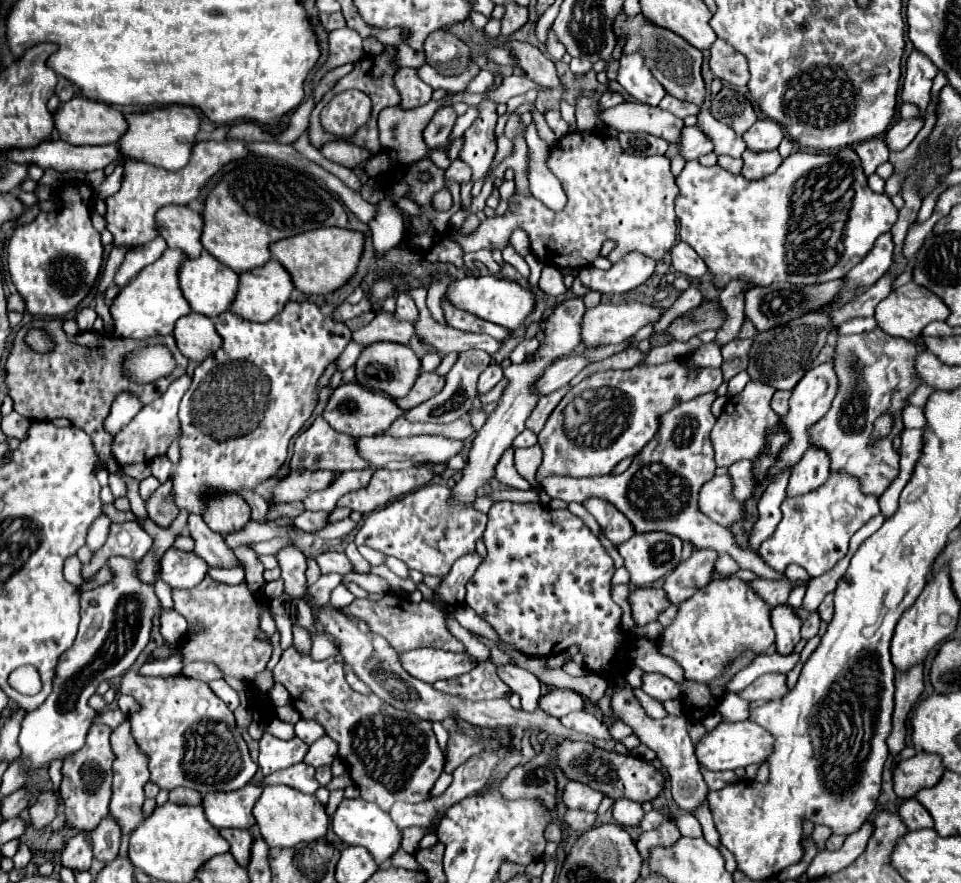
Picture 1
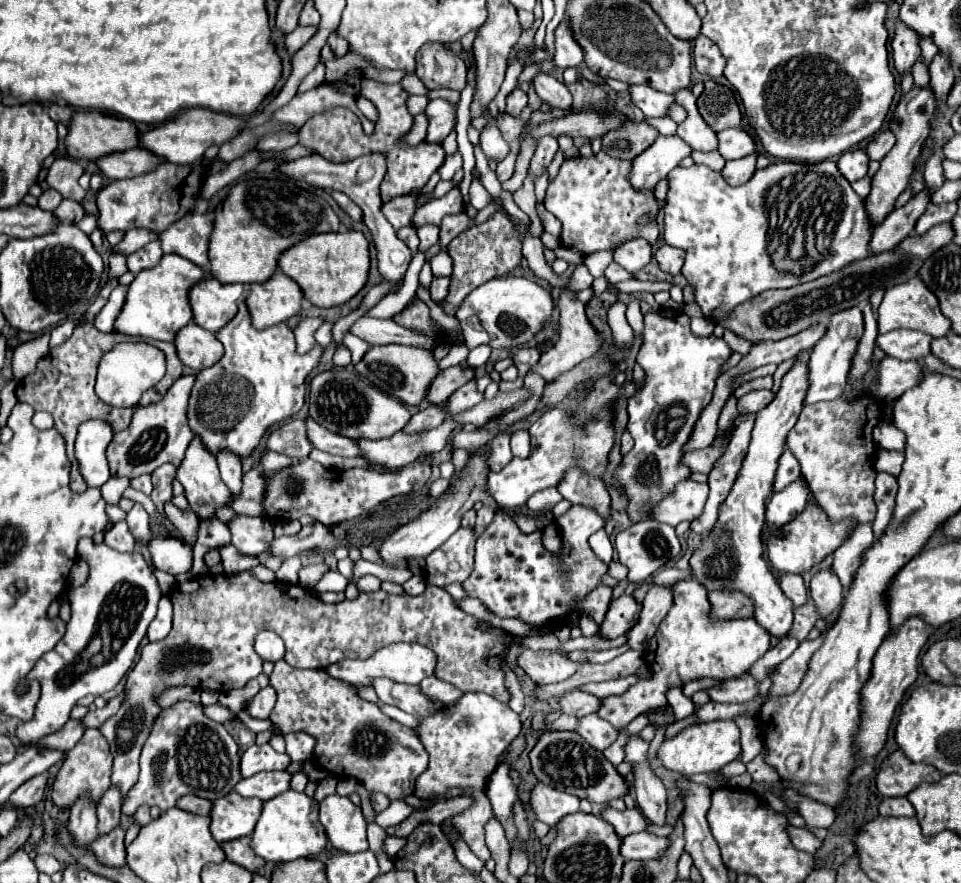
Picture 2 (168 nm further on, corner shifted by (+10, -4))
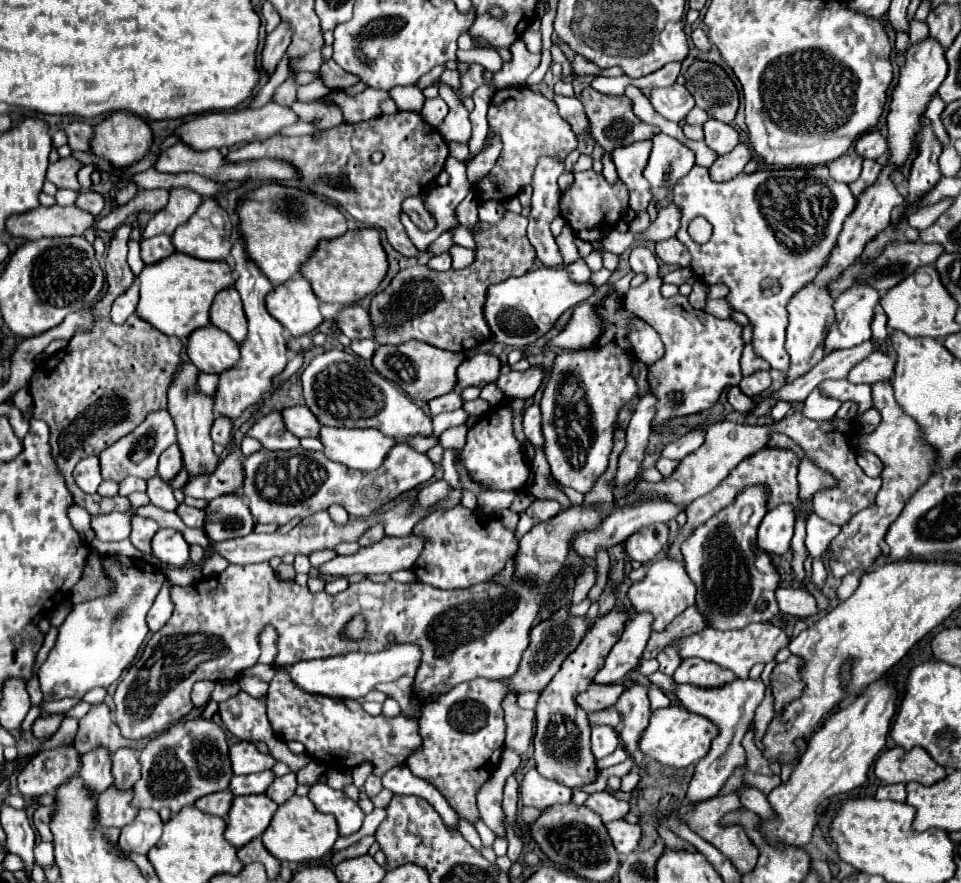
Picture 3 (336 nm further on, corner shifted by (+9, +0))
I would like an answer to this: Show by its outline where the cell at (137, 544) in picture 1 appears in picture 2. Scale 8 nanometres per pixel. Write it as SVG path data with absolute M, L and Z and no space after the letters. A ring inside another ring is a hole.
M126 521L114 523L112 531L108 531L104 535L104 541L110 541L110 547L116 549L116 551L122 551L122 553L130 553L136 547L134 541L132 541L132 533L130 533Z

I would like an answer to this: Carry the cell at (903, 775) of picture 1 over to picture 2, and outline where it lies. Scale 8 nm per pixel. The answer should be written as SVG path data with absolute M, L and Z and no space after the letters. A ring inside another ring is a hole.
M894 751L882 761L876 773L876 787L882 795L902 797L922 783L940 781L940 771L926 763L912 763L902 751Z

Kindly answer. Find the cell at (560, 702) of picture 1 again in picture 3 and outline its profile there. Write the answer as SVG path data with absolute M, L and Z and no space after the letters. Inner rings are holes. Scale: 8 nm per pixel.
M589 685L589 689L577 695L577 705L587 713L613 707L623 689L623 685Z

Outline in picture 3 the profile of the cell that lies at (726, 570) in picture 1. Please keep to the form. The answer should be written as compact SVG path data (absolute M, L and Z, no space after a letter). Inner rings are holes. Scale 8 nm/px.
M731 387L729 393L727 393L727 399L729 399L729 403L733 405L733 409L739 411L741 415L749 415L749 413L753 411L753 401L751 401L751 397L743 395L743 393L739 391L739 387Z

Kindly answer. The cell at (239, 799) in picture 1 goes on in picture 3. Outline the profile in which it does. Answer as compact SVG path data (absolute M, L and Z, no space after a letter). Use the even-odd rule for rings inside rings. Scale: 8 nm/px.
M265 795L233 797L233 805L225 817L225 839L235 847L243 847L267 829L275 811L277 803Z

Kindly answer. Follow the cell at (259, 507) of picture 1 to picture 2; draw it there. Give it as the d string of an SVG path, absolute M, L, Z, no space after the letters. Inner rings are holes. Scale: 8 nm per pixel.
M220 449L218 451L218 467L220 467L220 475L222 481L228 485L228 489L232 493L240 493L240 485L242 485L242 463L240 457L228 449Z

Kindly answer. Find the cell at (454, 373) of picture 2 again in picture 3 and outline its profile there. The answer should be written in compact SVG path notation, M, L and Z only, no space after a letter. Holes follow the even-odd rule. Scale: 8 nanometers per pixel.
M475 353L457 367L457 387L485 387L499 377L501 361L491 353Z

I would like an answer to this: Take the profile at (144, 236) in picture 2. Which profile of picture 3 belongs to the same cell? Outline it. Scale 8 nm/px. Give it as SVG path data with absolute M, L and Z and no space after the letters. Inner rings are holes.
M173 189L165 209L155 213L143 229L143 239L153 235L171 235L181 223L185 223L201 205L201 195L191 189Z

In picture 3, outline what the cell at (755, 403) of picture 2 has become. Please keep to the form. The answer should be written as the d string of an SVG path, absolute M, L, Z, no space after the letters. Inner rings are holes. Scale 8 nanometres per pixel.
M759 371L753 373L751 377L743 377L743 381L739 383L739 389L747 395L747 397L755 397L761 395L763 391L767 391L771 387L771 375L767 371Z

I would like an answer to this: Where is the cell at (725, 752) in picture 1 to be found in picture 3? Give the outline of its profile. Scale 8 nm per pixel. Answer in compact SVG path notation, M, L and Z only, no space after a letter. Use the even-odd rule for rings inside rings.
M671 705L651 713L649 727L641 737L641 751L663 765L683 769L695 765L699 759L705 757L705 753L709 753L713 737L717 737L717 725L709 723L707 717L691 713L679 705Z

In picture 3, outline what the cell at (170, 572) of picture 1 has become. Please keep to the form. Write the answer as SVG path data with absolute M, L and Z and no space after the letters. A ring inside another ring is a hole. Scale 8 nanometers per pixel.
M159 529L151 541L151 549L167 567L183 567L189 561L189 545L175 529Z

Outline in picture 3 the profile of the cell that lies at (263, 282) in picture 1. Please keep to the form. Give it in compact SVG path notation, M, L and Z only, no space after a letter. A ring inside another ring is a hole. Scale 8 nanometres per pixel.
M301 275L291 277L285 285L277 285L269 297L265 297L269 315L273 315L291 335L299 337L313 333L321 323L319 299L313 295L311 285Z

